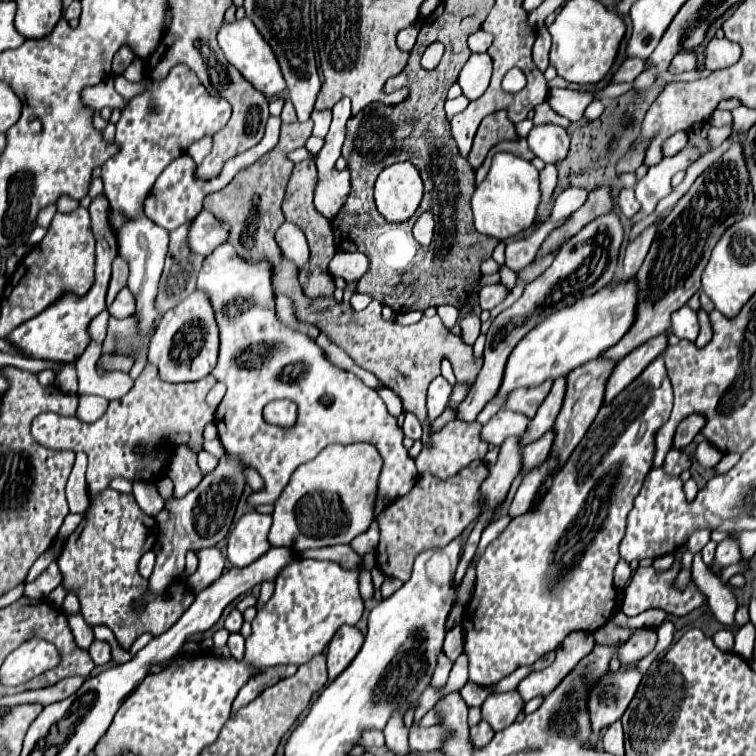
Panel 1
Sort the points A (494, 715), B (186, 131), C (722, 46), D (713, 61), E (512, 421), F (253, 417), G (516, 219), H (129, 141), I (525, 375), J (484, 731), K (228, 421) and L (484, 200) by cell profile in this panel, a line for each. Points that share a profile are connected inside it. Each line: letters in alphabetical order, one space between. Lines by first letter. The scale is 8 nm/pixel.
A
B H
C D
E
F K
G L
I
J

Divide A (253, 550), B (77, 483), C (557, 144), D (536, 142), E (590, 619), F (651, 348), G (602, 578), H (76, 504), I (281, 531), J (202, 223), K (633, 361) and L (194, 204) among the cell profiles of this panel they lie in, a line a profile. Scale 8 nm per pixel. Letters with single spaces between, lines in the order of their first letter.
A
B H
C D
E G
F K
I
J
L

